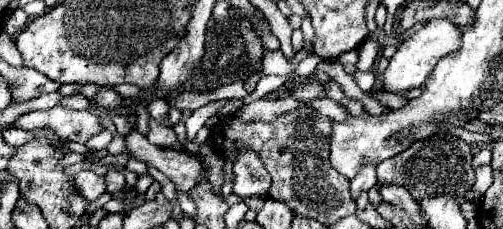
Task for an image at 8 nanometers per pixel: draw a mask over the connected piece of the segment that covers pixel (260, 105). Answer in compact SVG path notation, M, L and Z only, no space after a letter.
M285 96L285 98L279 98L279 100L257 100L257 102L245 104L241 108L241 112L237 112L237 116L241 120L269 122L269 120L275 120L279 114L289 112L289 110L299 108L299 106L303 106L303 102L299 102L299 100L291 98L291 96Z

